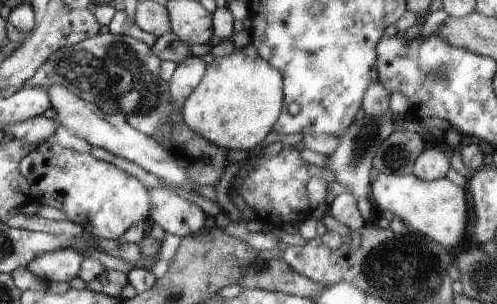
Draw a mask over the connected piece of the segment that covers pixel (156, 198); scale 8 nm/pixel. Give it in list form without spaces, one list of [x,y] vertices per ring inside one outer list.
[[[164,187],[151,190],[152,221],[177,240],[205,229],[208,216],[195,203],[189,202]]]

